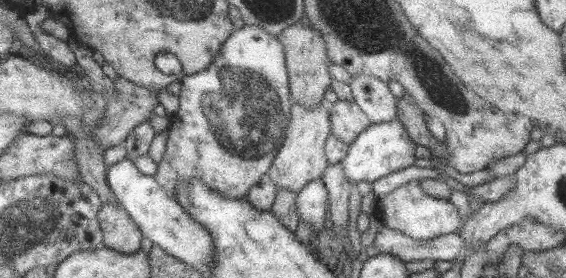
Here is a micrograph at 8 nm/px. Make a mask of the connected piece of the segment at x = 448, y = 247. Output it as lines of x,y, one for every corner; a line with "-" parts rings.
383,225
380,231
375,233
371,245
377,247
381,254
389,253
403,262
424,261
424,259
430,259
430,261
452,261
456,256
464,258
468,255
468,249
463,247
462,238
457,231
429,240
415,240
413,237
388,229

